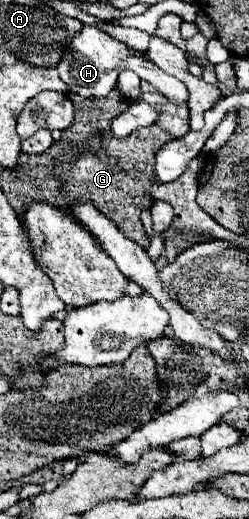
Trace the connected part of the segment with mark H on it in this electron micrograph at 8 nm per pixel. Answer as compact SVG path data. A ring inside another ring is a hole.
M83 26L81 34L77 38L73 38L73 42L71 42L69 50L65 52L61 64L57 66L59 78L69 86L71 92L79 94L81 98L105 98L115 88L119 72L123 72L127 68L133 70L139 78L149 80L171 102L185 102L189 96L183 82L179 82L177 78L173 78L167 72L163 72L161 68L157 68L151 60L137 56L137 54L131 54L127 44L111 38L109 34L105 34L97 26Z

